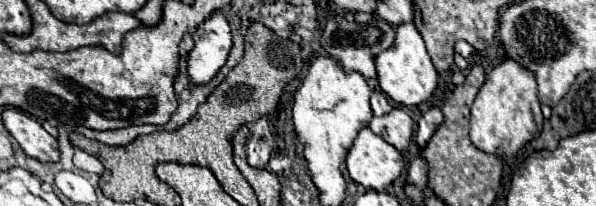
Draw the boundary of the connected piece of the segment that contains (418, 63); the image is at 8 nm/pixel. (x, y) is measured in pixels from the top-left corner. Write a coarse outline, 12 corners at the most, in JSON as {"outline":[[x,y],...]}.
{"outline":[[413,23],[375,60],[377,81],[399,105],[437,89],[437,71]]}

